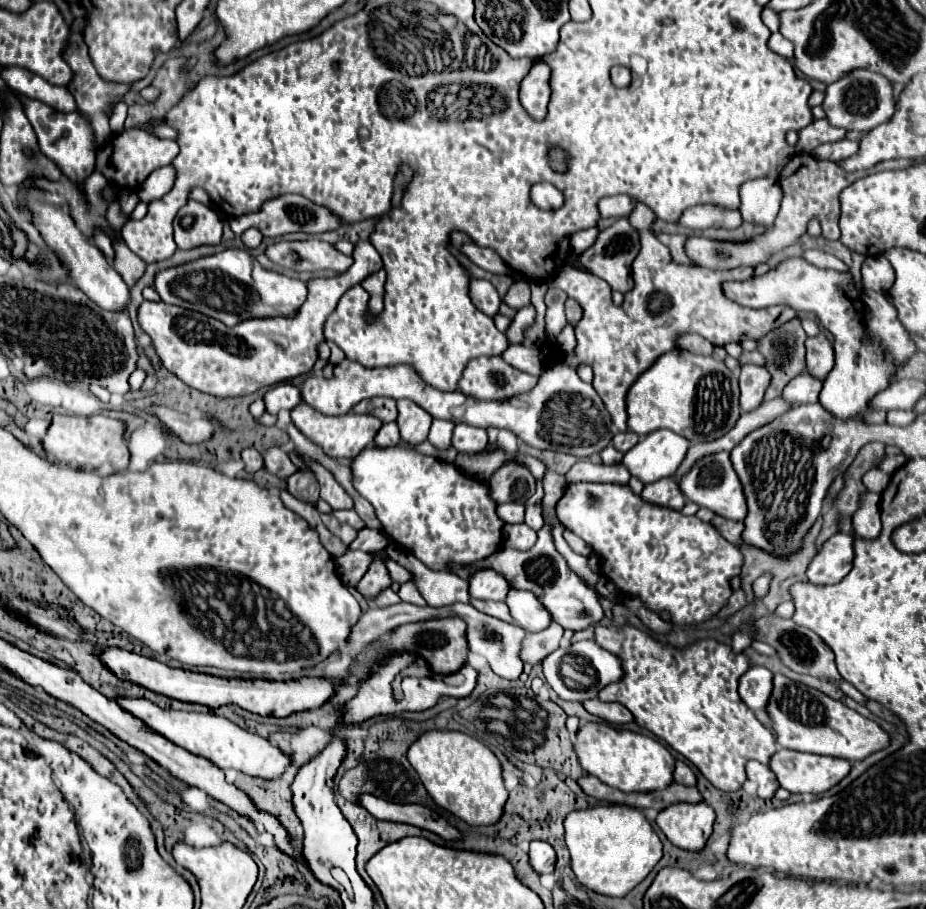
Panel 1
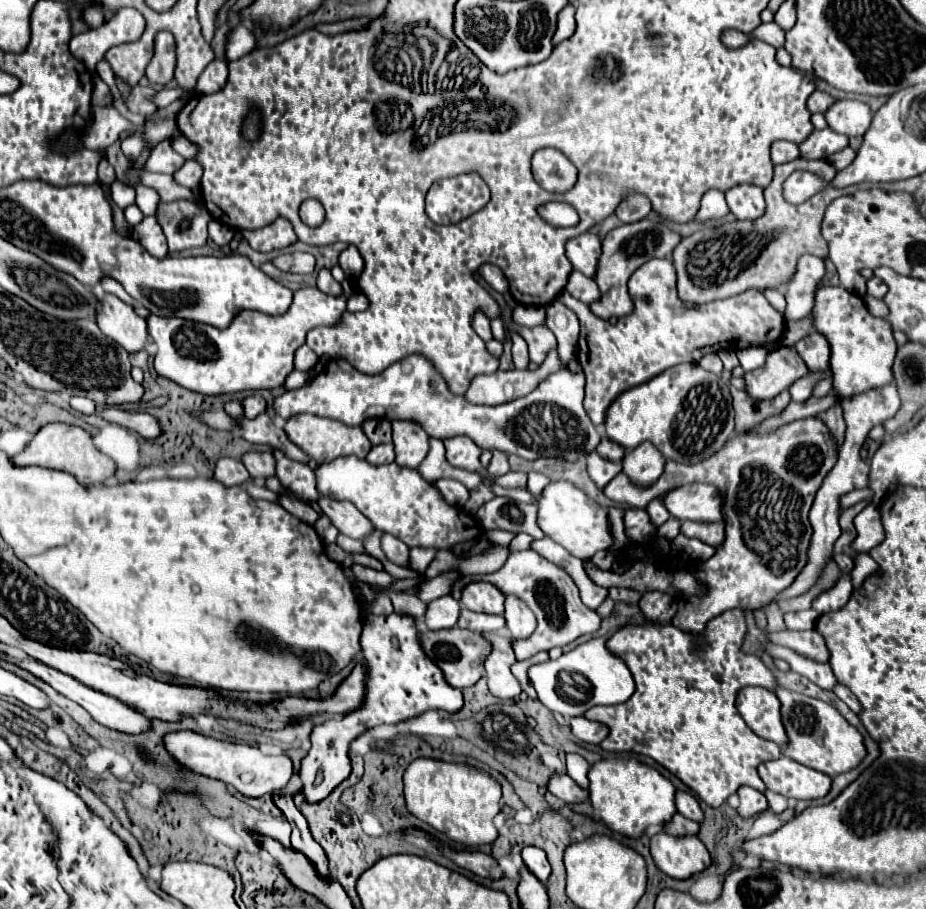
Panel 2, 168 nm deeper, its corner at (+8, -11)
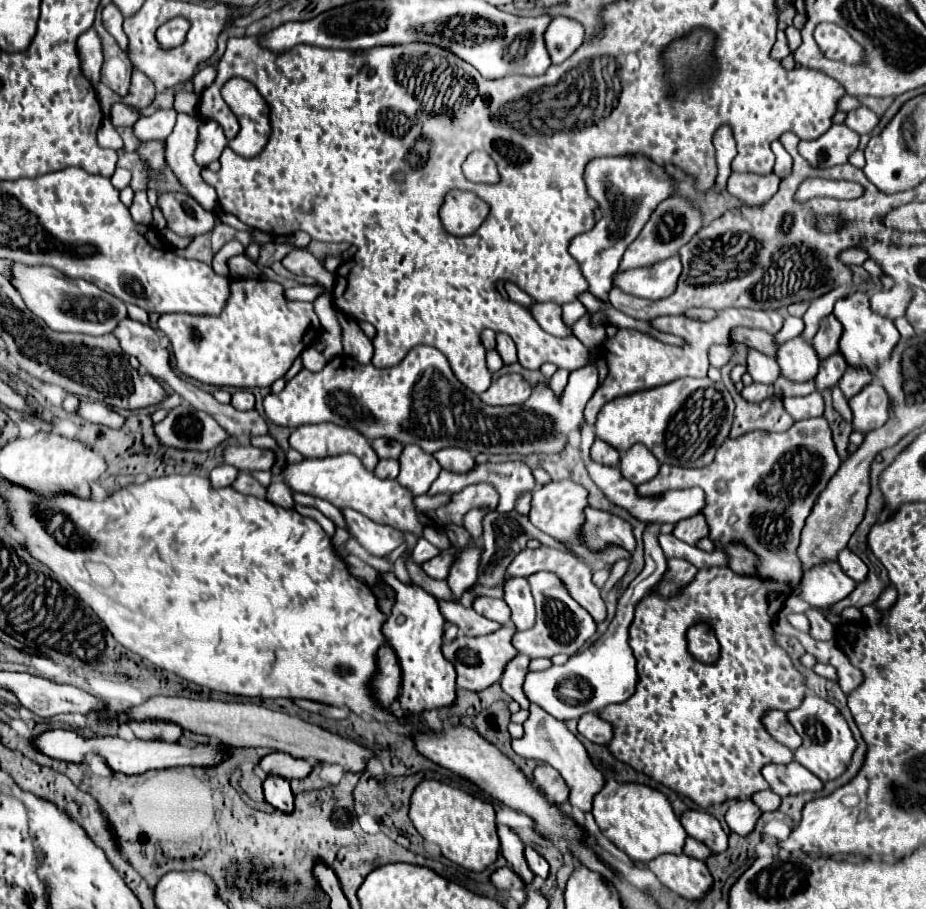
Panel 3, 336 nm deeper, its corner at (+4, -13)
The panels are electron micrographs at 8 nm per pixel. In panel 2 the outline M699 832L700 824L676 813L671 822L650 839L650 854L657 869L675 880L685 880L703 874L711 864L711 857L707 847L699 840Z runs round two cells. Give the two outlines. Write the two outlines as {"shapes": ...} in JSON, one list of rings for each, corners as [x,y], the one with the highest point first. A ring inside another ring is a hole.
{"shapes":[[[[676,813],[675,817],[671,819],[671,822],[666,824],[663,830],[666,834],[670,834],[670,836],[675,836],[677,838],[698,836],[700,824],[684,818],[682,814]]],[[[660,830],[650,842],[653,863],[671,879],[685,880],[699,876],[711,864],[708,849],[698,836],[677,838]]]]}

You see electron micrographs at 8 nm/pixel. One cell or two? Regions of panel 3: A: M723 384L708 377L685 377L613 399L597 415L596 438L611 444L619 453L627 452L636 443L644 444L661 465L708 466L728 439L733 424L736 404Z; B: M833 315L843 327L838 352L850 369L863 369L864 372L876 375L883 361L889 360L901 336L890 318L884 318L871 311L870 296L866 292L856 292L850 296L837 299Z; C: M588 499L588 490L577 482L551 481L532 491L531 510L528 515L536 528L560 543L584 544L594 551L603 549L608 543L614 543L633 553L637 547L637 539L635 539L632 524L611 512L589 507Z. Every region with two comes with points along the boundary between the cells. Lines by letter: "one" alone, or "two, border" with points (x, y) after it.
A: one
B: one
C: two, border (588, 506), (585, 509), (585, 524), (581, 533), (581, 540), (584, 543)

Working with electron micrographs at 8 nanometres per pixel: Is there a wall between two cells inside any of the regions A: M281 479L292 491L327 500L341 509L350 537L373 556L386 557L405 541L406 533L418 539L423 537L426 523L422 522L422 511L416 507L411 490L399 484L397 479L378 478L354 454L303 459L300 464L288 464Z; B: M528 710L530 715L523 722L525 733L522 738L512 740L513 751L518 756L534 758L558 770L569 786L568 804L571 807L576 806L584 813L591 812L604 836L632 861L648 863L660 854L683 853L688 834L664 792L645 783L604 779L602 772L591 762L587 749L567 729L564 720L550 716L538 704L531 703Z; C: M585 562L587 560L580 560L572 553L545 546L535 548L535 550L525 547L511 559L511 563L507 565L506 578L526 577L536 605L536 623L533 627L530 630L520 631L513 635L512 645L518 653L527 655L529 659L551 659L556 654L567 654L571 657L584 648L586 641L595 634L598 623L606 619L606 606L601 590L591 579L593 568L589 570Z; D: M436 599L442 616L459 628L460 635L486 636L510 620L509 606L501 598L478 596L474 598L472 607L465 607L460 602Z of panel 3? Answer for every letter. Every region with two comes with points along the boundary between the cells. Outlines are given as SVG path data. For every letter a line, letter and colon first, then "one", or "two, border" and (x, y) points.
A: two, border (341, 509), (343, 507), (356, 509), (372, 521), (398, 529), (403, 535)
B: two, border (606, 779), (601, 789), (592, 799), (591, 811)
C: two, border (525, 576), (541, 570), (551, 571), (562, 581), (568, 593), (597, 623)
D: two, border (472, 606), (480, 615), (484, 615), (494, 621), (499, 621), (502, 624)

